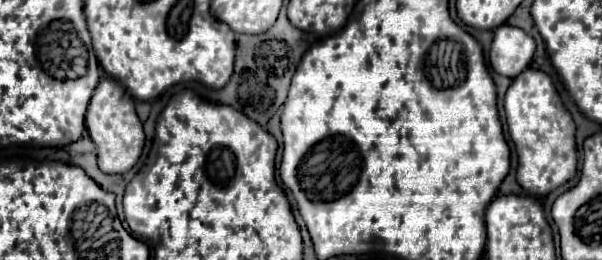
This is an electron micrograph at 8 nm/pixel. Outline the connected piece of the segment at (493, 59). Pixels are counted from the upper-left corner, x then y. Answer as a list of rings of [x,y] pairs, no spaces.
[[[503,24],[495,30],[495,38],[489,52],[489,62],[495,72],[515,78],[529,64],[535,54],[535,40],[521,28]]]

